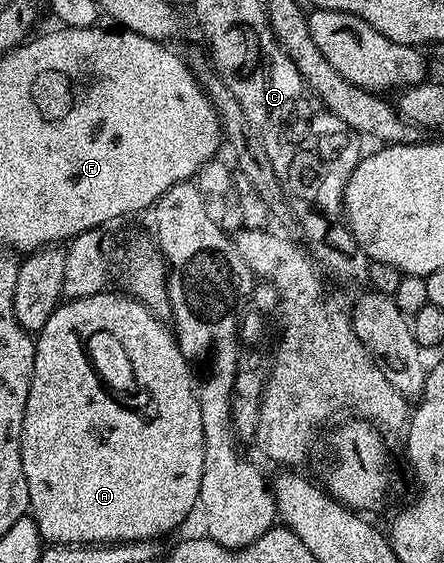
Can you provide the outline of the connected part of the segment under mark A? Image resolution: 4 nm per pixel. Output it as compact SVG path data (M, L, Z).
M106 291L96 293L87 299L66 300L47 319L47 323L36 334L35 367L31 387L27 395L27 407L23 415L21 432L21 458L23 475L27 475L29 492L29 513L39 527L42 542L54 545L112 545L126 541L153 541L164 533L172 531L185 521L192 509L196 510L201 495L203 479L203 419L199 411L195 381L189 374L186 354L177 345L177 338L162 318L155 316L143 302L135 300L124 292Z

